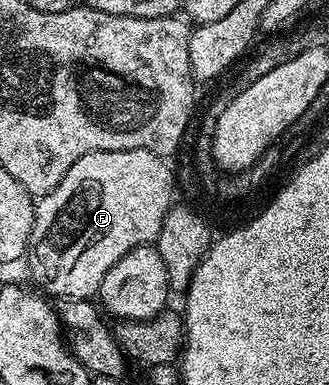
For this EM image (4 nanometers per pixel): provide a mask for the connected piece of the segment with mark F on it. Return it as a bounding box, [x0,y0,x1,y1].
[27,150,174,297]

